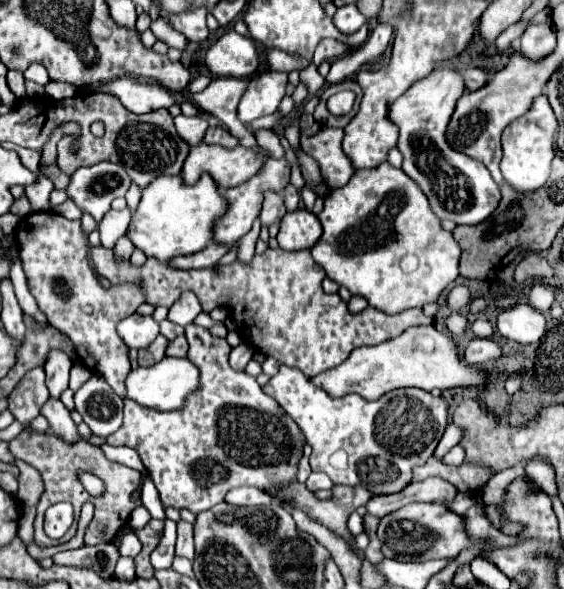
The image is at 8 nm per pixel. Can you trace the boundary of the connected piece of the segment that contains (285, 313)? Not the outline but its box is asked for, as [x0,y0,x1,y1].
[91,248,433,378]

